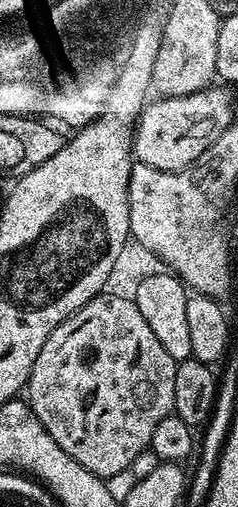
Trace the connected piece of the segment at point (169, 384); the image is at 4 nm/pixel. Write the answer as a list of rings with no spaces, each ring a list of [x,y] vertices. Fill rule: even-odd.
[[[109,292],[98,293],[82,309],[75,311],[63,323],[59,323],[59,327],[55,327],[55,331],[51,331],[47,343],[43,343],[43,351],[39,351],[39,359],[35,359],[35,363],[31,367],[27,386],[29,405],[33,408],[32,416],[41,422],[41,425],[51,435],[51,439],[55,439],[58,450],[77,460],[87,471],[93,472],[102,479],[107,479],[111,475],[119,475],[119,471],[130,468],[135,455],[139,455],[143,450],[149,448],[151,435],[155,435],[155,427],[159,424],[159,419],[173,413],[175,371],[177,370],[177,362],[171,359],[171,355],[167,355],[163,343],[159,343],[159,339],[155,339],[155,331],[151,331],[151,327],[147,327],[147,319],[143,319],[143,315],[139,315],[136,300],[129,298],[128,301],[127,298],[120,297],[117,293]]]

